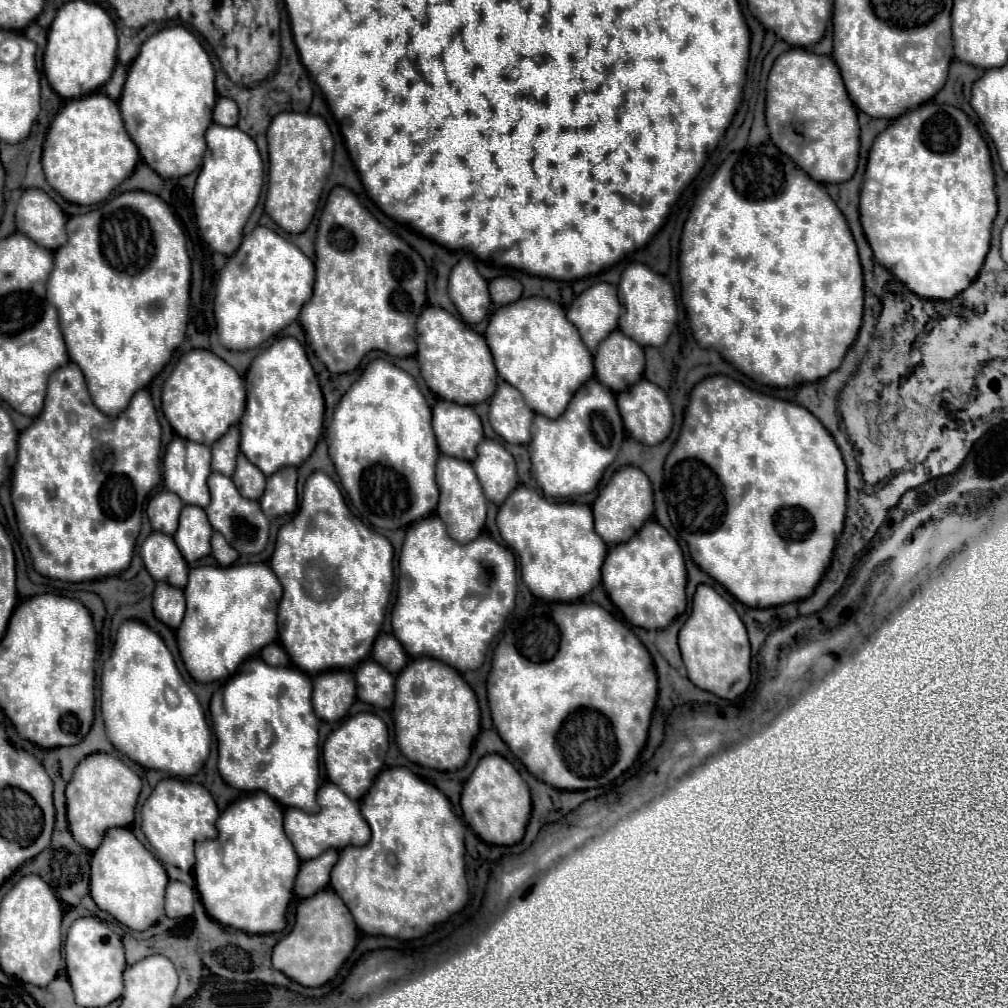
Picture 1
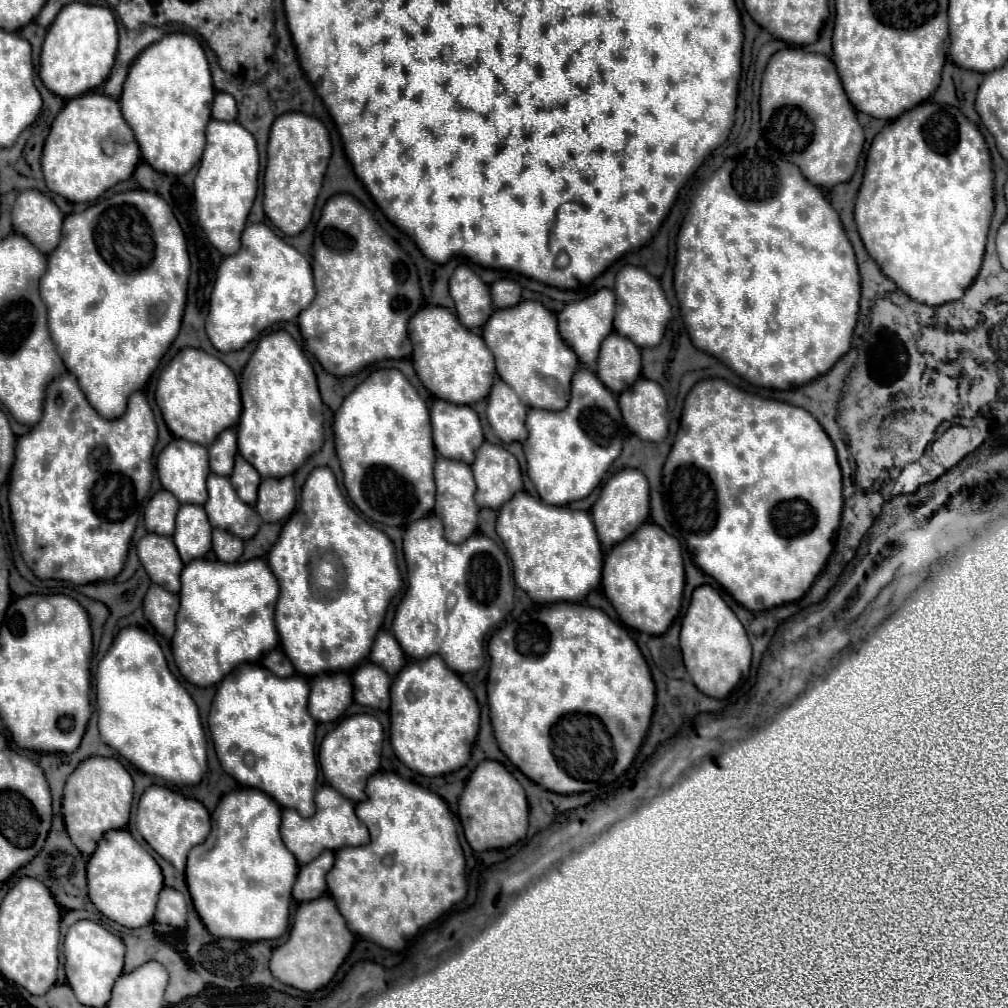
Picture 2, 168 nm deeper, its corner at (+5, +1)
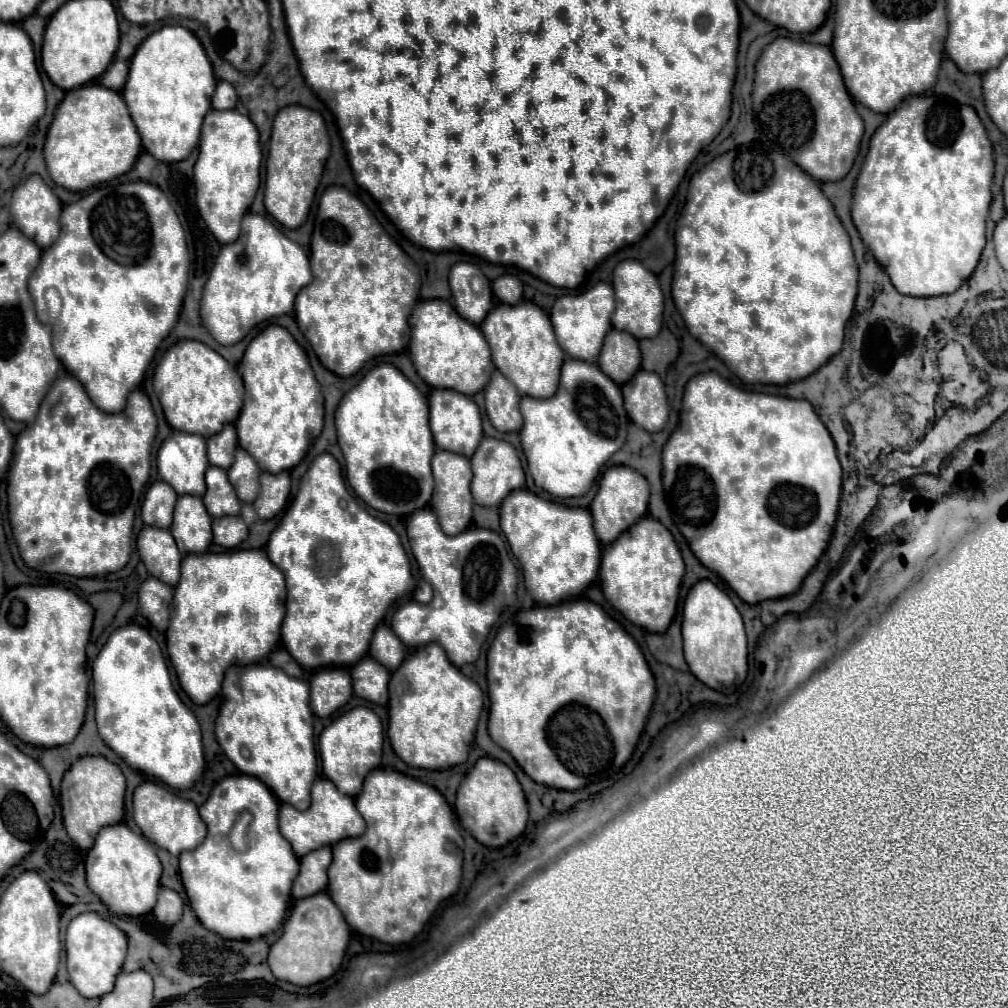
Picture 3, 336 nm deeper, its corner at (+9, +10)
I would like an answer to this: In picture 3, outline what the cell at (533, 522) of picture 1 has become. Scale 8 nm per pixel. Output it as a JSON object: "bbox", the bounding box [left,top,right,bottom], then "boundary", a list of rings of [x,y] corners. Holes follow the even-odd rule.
{"bbox":[501,489,601,605],"boundary":[[[527,489],[513,491],[501,505],[501,530],[510,549],[517,557],[523,575],[523,581],[531,597],[541,605],[555,605],[563,599],[581,595],[597,577],[601,547],[593,529],[593,519],[587,509],[565,507],[547,499],[537,497]]]}

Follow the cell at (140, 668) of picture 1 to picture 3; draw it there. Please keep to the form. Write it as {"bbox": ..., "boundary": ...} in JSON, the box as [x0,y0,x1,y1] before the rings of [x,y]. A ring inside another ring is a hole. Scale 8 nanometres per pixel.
{"bbox":[93,623,205,789],"boundary":[[[129,623],[111,633],[105,647],[95,657],[93,665],[93,697],[99,735],[131,769],[153,775],[173,789],[189,789],[205,770],[201,729],[195,715],[181,703],[169,677],[169,669],[157,641],[139,625]]]}

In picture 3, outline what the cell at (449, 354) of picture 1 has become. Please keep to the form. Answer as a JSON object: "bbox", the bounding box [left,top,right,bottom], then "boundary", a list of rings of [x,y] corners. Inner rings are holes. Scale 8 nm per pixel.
{"bbox":[409,299,493,395],"boundary":[[[443,299],[419,301],[409,317],[411,341],[409,355],[423,381],[437,389],[457,389],[465,395],[475,395],[481,391],[493,373],[493,361],[489,345],[481,329],[465,321],[451,303]]]}

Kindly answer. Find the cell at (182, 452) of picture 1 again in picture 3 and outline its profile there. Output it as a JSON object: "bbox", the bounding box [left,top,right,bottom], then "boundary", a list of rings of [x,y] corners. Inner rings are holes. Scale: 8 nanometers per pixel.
{"bbox":[157,431,209,495],"boundary":[[[173,431],[157,451],[157,471],[161,481],[169,483],[177,495],[197,495],[205,493],[205,471],[209,467],[207,445],[201,435]]]}

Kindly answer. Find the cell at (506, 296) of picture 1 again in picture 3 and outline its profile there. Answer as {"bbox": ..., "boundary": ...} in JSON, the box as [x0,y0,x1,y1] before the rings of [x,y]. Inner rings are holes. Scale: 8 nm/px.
{"bbox":[493,275,523,305],"boundary":[[[501,275],[493,281],[493,293],[501,303],[515,305],[517,301],[521,301],[523,283],[515,275]]]}

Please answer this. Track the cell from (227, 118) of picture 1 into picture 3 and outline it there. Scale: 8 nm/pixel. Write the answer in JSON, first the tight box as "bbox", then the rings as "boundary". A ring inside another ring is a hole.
{"bbox":[213,81,237,109],"boundary":[[[219,81],[215,95],[213,95],[213,107],[215,109],[235,109],[237,105],[237,91],[231,83]]]}

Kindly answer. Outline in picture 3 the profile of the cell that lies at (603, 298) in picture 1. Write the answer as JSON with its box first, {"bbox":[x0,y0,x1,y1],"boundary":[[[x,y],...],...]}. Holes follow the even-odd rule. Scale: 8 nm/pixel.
{"bbox":[551,283,615,363],"boundary":[[[597,283],[595,287],[591,287],[579,295],[559,297],[551,309],[551,321],[553,321],[553,329],[557,333],[557,341],[559,341],[561,349],[569,357],[577,357],[581,361],[595,363],[601,353],[603,339],[605,339],[607,331],[611,329],[613,305],[615,305],[613,287],[609,283]]]}

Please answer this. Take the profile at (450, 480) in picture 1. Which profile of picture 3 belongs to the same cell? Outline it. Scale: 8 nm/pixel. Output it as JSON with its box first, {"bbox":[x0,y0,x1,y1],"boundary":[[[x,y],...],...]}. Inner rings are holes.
{"bbox":[431,451,473,535],"boundary":[[[435,451],[433,455],[433,477],[435,477],[435,493],[431,499],[431,507],[439,517],[439,525],[447,535],[457,535],[471,525],[471,509],[473,497],[469,489],[469,481],[473,479],[473,471],[467,457],[449,451]]]}

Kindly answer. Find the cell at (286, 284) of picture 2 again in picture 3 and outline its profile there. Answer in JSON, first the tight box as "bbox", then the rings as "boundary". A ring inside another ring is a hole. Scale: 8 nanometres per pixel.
{"bbox":[201,213,313,345],"boundary":[[[247,213],[241,223],[241,237],[217,255],[215,267],[205,283],[201,319],[213,339],[221,345],[241,341],[255,325],[293,313],[297,293],[313,281],[307,253],[287,239],[267,217]]]}

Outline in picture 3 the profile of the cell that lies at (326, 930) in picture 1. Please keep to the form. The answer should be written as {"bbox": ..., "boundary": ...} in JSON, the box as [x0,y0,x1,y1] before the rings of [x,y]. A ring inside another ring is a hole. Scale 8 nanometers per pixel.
{"bbox":[269,893,349,987],"boundary":[[[317,893],[305,899],[295,901],[289,919],[283,925],[283,935],[269,951],[269,967],[273,975],[281,981],[289,981],[293,985],[309,987],[319,981],[329,979],[341,965],[347,943],[349,943],[349,925],[341,917],[337,905],[333,905],[327,893]]]}

